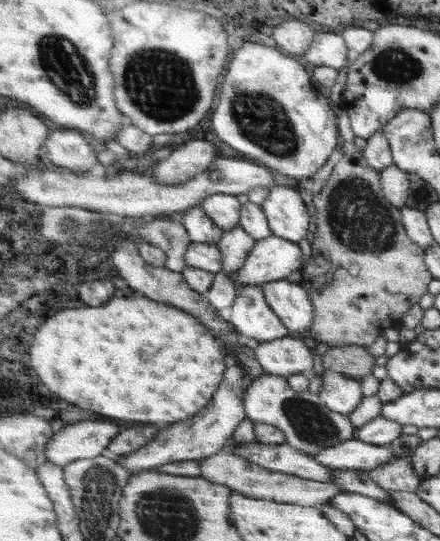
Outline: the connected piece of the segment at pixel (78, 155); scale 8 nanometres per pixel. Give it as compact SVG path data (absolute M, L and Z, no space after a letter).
M70 129L50 131L44 151L56 167L66 167L70 171L86 173L98 161L92 145L86 141L86 135Z

